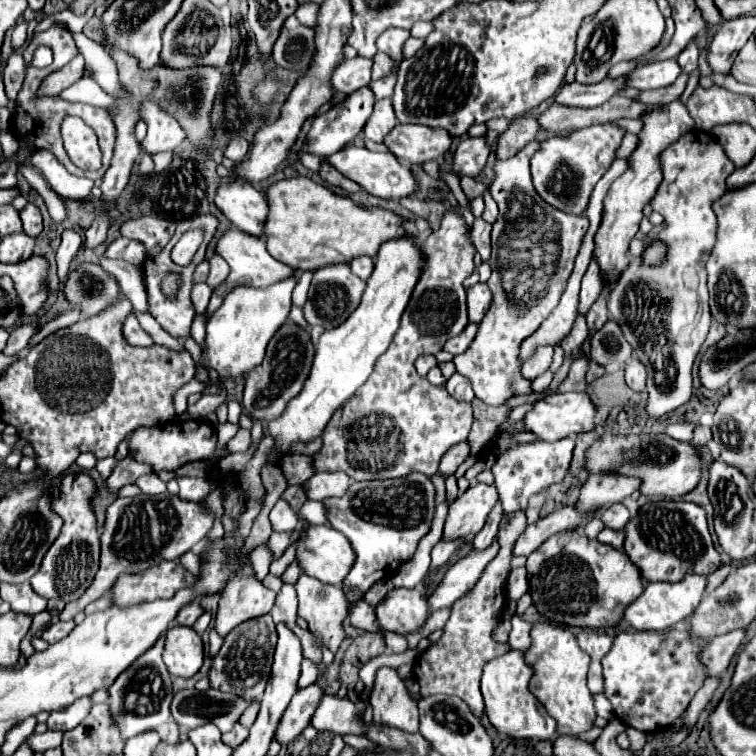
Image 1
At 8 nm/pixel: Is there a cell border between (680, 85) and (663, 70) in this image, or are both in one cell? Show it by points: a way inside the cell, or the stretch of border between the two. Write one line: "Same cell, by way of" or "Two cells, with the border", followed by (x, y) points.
Two cells, with the border (640, 92), (661, 86), (669, 87), (676, 82), (676, 79), (682, 72)

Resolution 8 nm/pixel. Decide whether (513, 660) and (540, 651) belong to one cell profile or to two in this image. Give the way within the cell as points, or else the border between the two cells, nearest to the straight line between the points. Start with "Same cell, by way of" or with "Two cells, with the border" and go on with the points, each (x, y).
Two cells, with the border (525, 652), (526, 663), (529, 663), (530, 667), (534, 668), (534, 676), (529, 686), (530, 691), (540, 700), (547, 714), (556, 720), (556, 730)

